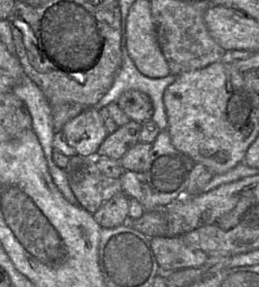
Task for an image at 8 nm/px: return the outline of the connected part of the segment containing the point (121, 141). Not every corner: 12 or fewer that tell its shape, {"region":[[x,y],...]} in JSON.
{"region":[[141,123],[118,127],[101,143],[98,157],[120,160],[139,142]]}

